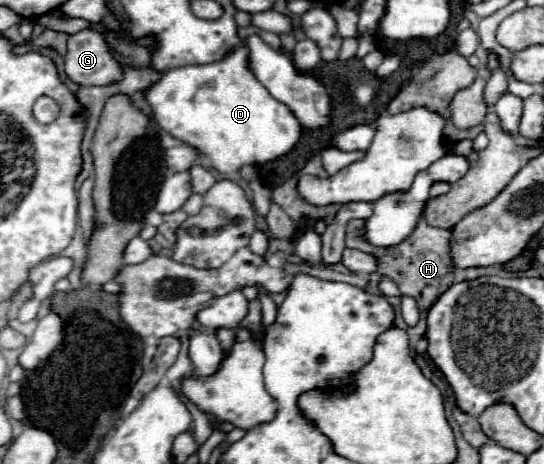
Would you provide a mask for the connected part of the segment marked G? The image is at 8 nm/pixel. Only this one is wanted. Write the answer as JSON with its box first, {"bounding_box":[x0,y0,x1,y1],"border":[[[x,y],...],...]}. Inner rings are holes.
{"bounding_box":[64,29,122,85],"border":[[[90,29],[68,37],[64,73],[78,85],[108,85],[122,77],[120,65],[108,53],[102,35]]]}

